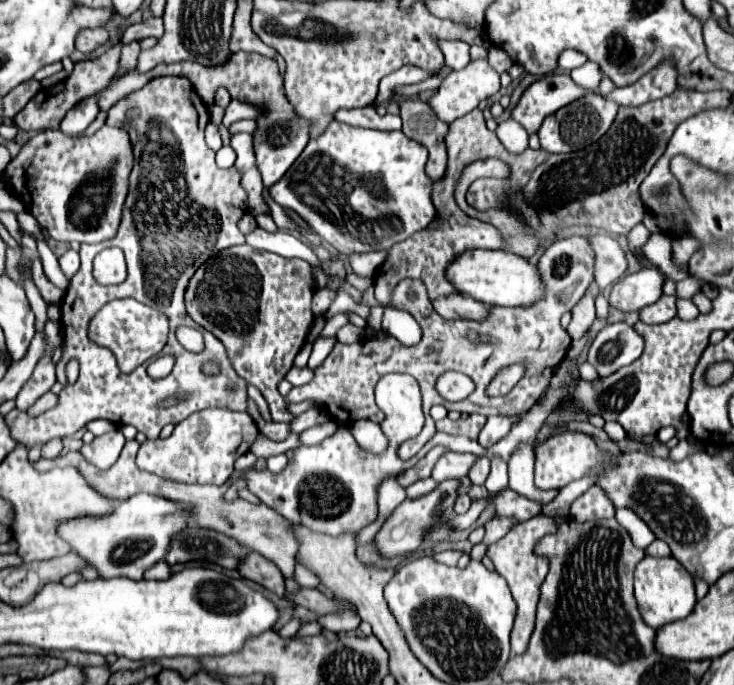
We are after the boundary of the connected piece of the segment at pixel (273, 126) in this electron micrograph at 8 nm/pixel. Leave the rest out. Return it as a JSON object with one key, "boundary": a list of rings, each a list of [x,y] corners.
{"boundary":[[[244,51],[232,53],[224,65],[216,65],[216,67],[202,67],[200,63],[180,61],[180,63],[160,63],[148,73],[132,71],[132,73],[124,75],[124,79],[120,79],[116,85],[110,85],[110,89],[100,93],[100,99],[98,99],[100,111],[108,111],[118,99],[130,95],[132,91],[140,89],[150,79],[162,77],[162,75],[180,75],[180,77],[190,79],[192,87],[196,89],[196,93],[200,95],[200,99],[207,106],[214,104],[216,89],[226,87],[228,93],[232,95],[232,99],[252,103],[252,105],[262,109],[264,115],[262,113],[258,115],[256,131],[252,137],[254,137],[256,165],[260,167],[262,181],[266,187],[276,183],[276,179],[280,179],[288,171],[288,167],[298,159],[298,155],[302,153],[302,149],[310,141],[310,125],[308,125],[310,121],[302,119],[296,113],[296,109],[292,107],[292,103],[288,101],[288,97],[284,95],[284,81],[282,81],[282,75],[278,71],[278,63],[274,59],[266,59],[258,53],[244,53]]]}

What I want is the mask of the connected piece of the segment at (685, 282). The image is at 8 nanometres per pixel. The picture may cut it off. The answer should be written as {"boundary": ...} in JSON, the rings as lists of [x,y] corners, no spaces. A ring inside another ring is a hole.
{"boundary":[[[692,277],[692,279],[682,279],[676,283],[676,297],[678,299],[692,299],[694,293],[698,293],[698,279]]]}

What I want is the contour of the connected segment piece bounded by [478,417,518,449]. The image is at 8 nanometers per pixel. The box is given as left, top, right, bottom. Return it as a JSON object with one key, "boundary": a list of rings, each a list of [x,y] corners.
{"boundary":[[[492,417],[486,421],[484,429],[480,431],[480,437],[478,437],[478,443],[488,449],[492,447],[496,441],[500,441],[504,435],[508,435],[512,423],[516,421],[518,417]]]}

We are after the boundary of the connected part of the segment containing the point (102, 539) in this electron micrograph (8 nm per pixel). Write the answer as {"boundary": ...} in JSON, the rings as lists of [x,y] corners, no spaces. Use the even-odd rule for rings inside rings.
{"boundary":[[[140,493],[120,501],[110,515],[82,515],[58,523],[56,533],[72,547],[72,551],[76,551],[92,569],[98,571],[100,579],[120,575],[140,579],[148,567],[164,559],[168,541],[172,539],[172,535],[176,535],[176,531],[188,525],[188,519],[188,511],[184,511],[178,503],[172,503],[164,497]]]}

